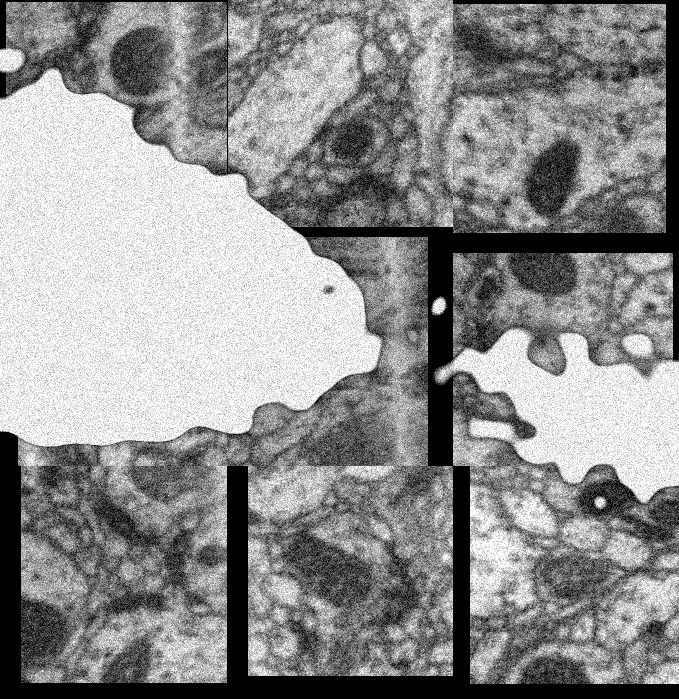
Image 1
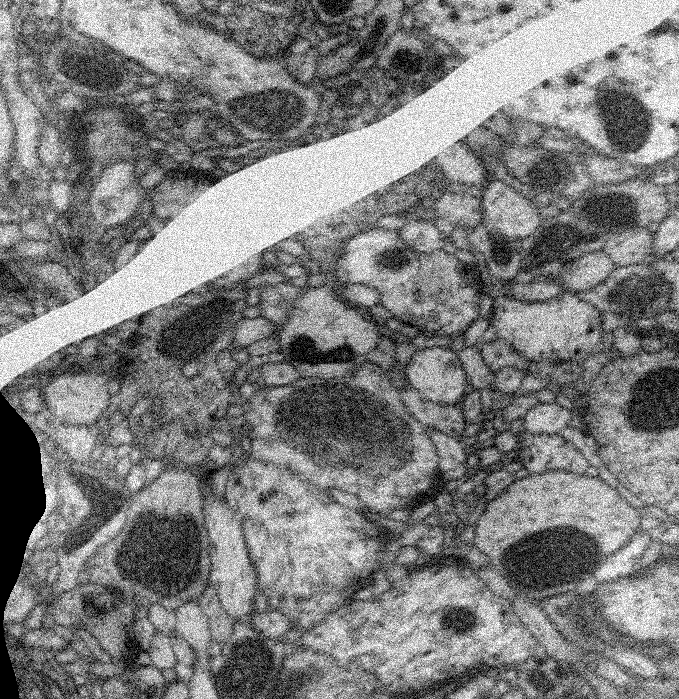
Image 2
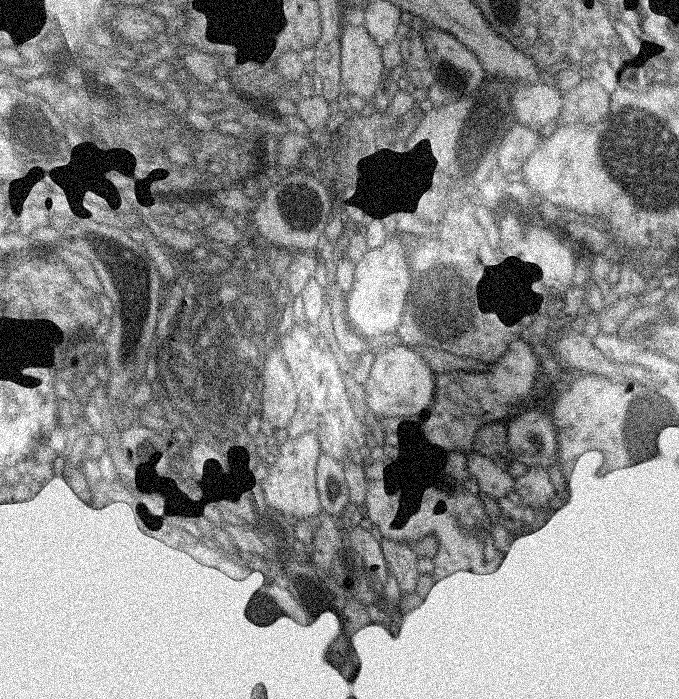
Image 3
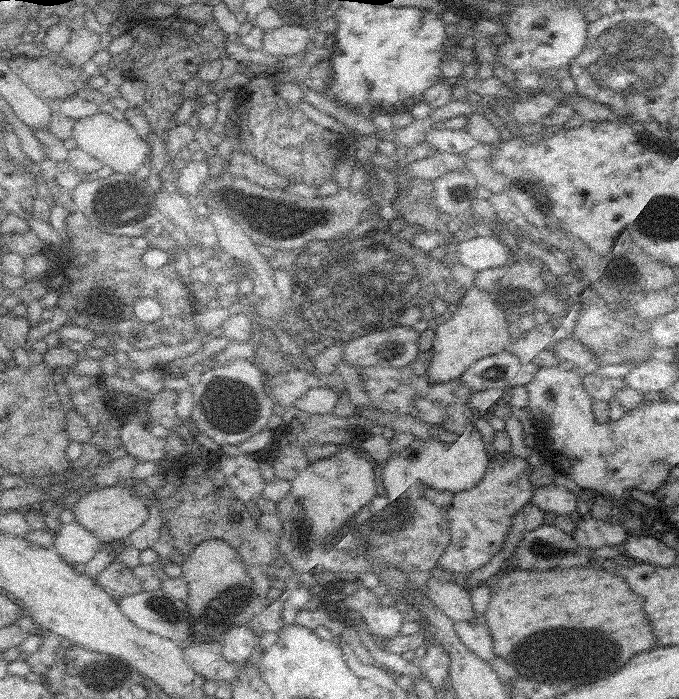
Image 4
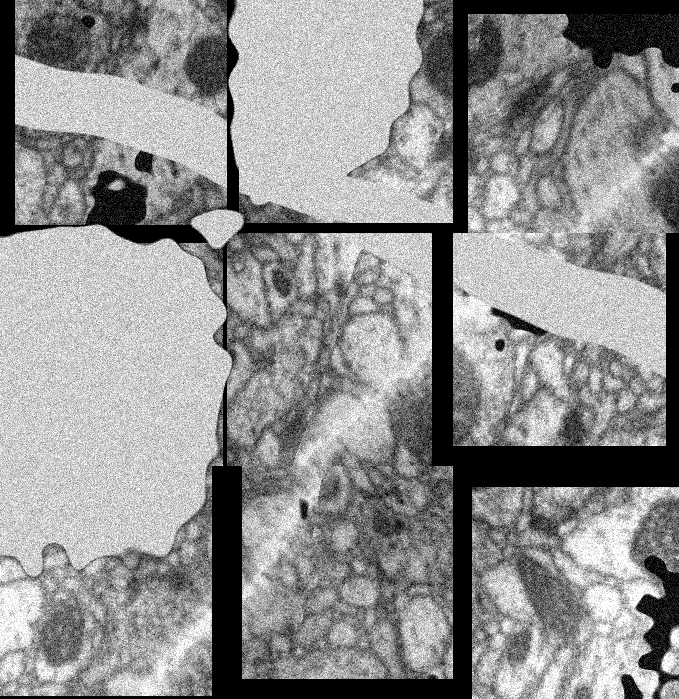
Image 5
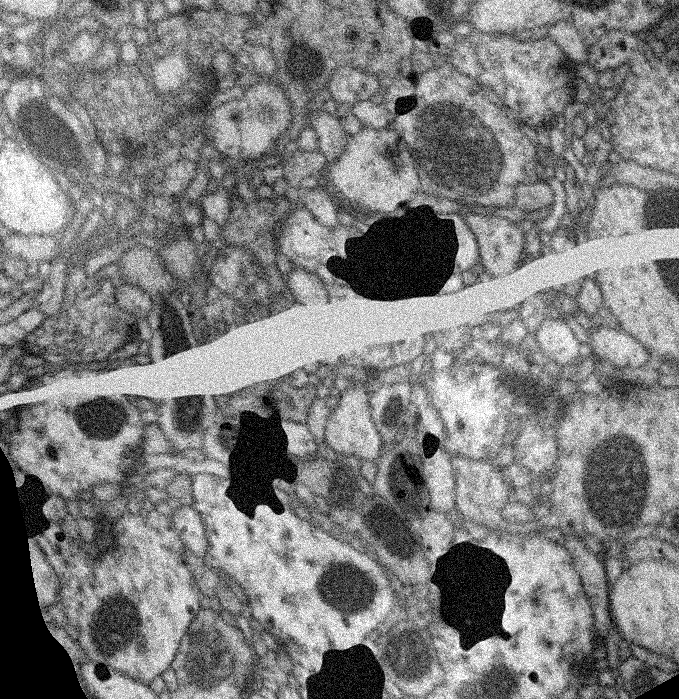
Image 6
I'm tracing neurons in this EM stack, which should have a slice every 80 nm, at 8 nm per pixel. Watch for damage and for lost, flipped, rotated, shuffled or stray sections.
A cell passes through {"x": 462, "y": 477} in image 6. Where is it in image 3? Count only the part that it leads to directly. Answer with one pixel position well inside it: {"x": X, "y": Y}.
{"x": 400, "y": 560}

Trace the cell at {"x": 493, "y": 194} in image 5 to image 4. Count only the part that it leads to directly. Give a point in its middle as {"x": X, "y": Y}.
{"x": 553, "y": 498}

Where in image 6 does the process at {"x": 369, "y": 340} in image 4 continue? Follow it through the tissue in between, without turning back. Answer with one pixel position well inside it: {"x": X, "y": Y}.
{"x": 309, "y": 290}

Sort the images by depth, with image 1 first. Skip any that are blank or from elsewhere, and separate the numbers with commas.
1, 2, 6, 5, 3, 4

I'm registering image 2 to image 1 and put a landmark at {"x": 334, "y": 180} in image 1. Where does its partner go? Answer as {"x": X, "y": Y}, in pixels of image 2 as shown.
{"x": 121, "y": 105}

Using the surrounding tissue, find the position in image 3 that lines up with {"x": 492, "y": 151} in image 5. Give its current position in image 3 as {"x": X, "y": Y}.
{"x": 503, "y": 530}

